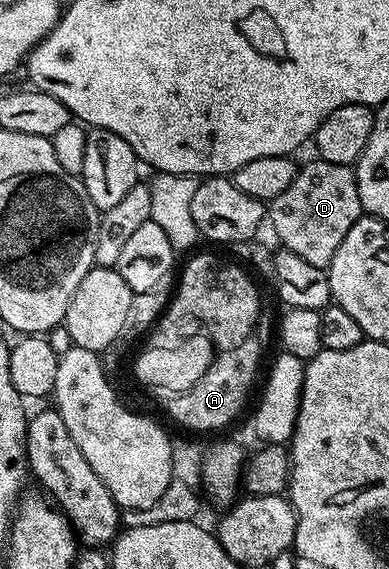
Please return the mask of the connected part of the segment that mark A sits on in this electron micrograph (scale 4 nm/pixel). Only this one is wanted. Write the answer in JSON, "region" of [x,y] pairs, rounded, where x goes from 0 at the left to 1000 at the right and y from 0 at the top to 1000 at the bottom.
{"region":[[[666,591],[622,596],[612,610],[568,613],[530,645],[530,659],[465,691],[440,692],[422,719],[473,754],[496,754],[504,761],[535,761],[542,754],[576,754],[627,719],[638,705],[638,689],[658,670],[658,654],[668,649]]]}

